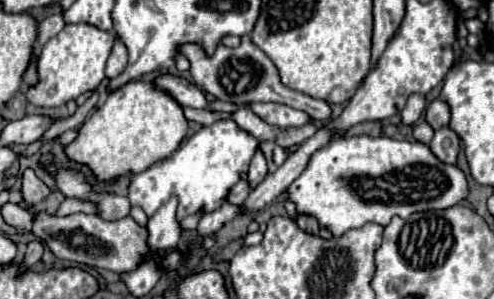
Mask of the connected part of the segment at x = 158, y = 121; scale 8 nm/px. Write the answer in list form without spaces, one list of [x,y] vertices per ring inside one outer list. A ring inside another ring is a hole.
[[[130,81],[110,93],[106,103],[82,123],[78,137],[64,147],[64,153],[70,161],[88,165],[98,181],[112,185],[118,177],[142,173],[142,169],[170,157],[186,131],[188,121],[182,107],[170,95],[154,89],[150,83]]]

